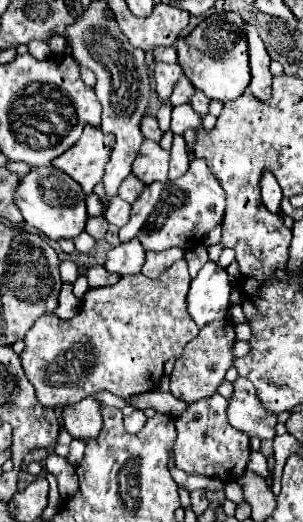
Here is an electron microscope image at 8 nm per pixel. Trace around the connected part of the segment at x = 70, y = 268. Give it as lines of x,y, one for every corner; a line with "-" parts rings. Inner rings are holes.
64,260
60,264
60,276
64,282
76,282
78,278
78,264
74,264
72,260

